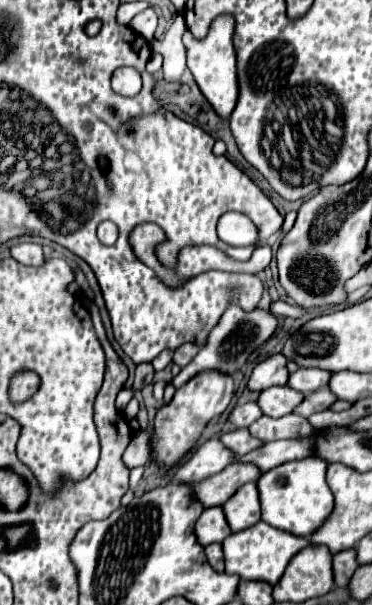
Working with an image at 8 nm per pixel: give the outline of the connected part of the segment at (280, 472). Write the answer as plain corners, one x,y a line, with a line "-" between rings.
308,456
304,460
286,462
282,466
276,466
274,470
264,472
258,480
262,520
294,536
312,536
334,510
334,496
326,484
326,468
326,460

